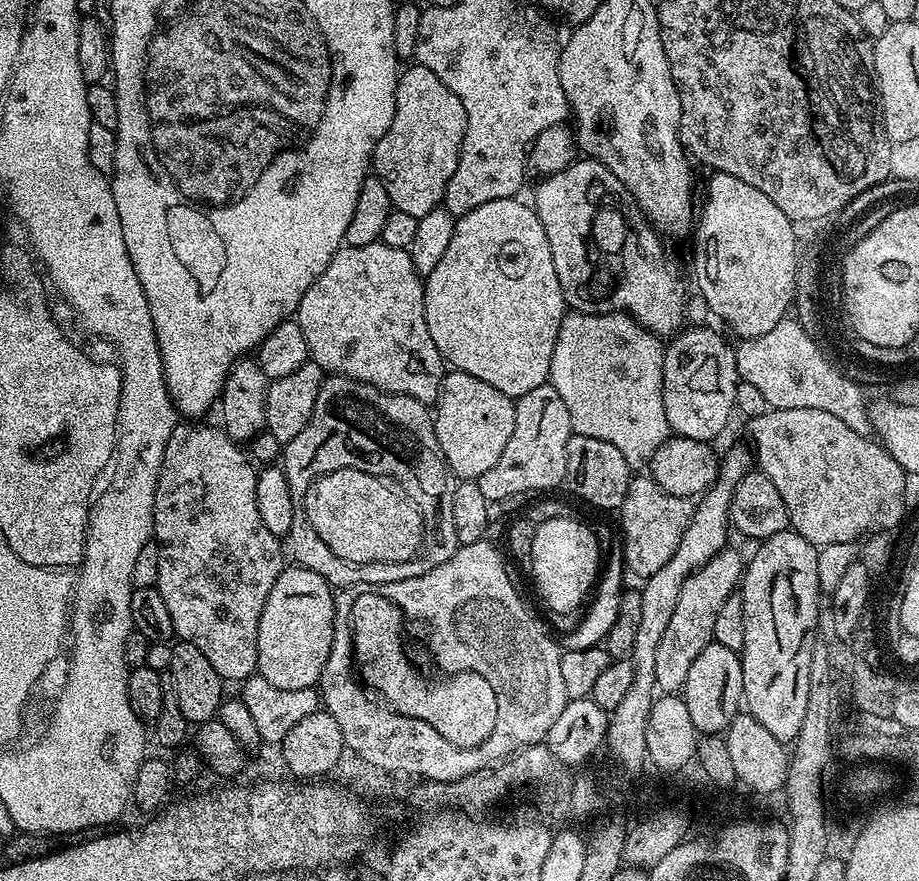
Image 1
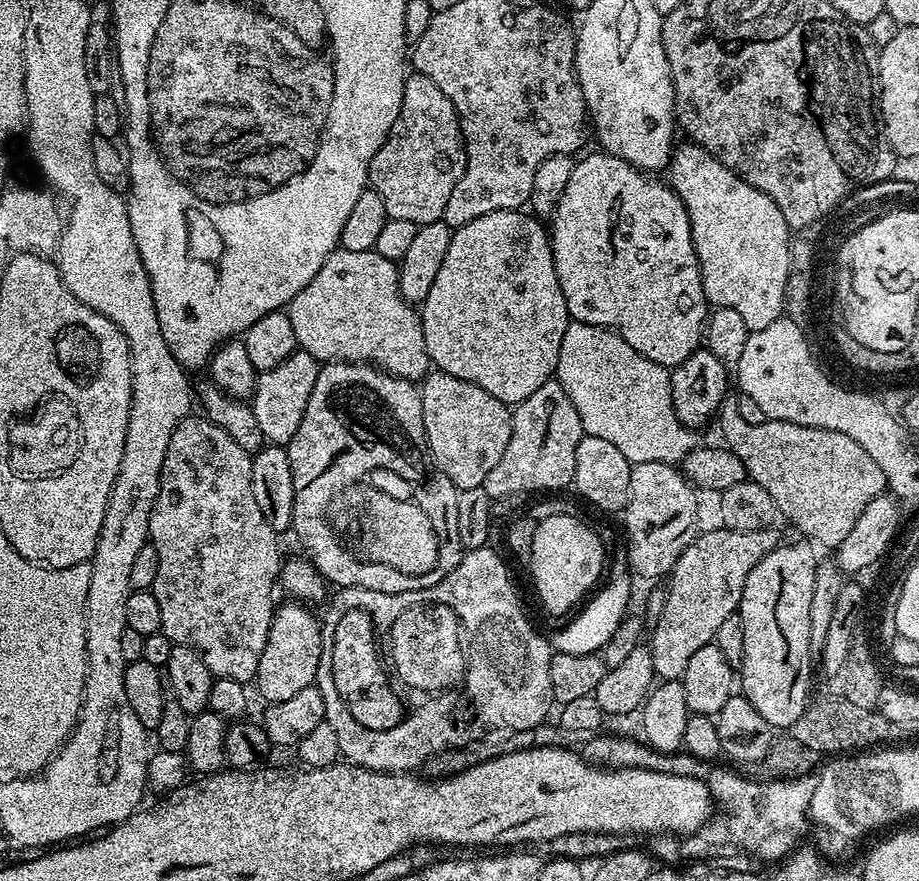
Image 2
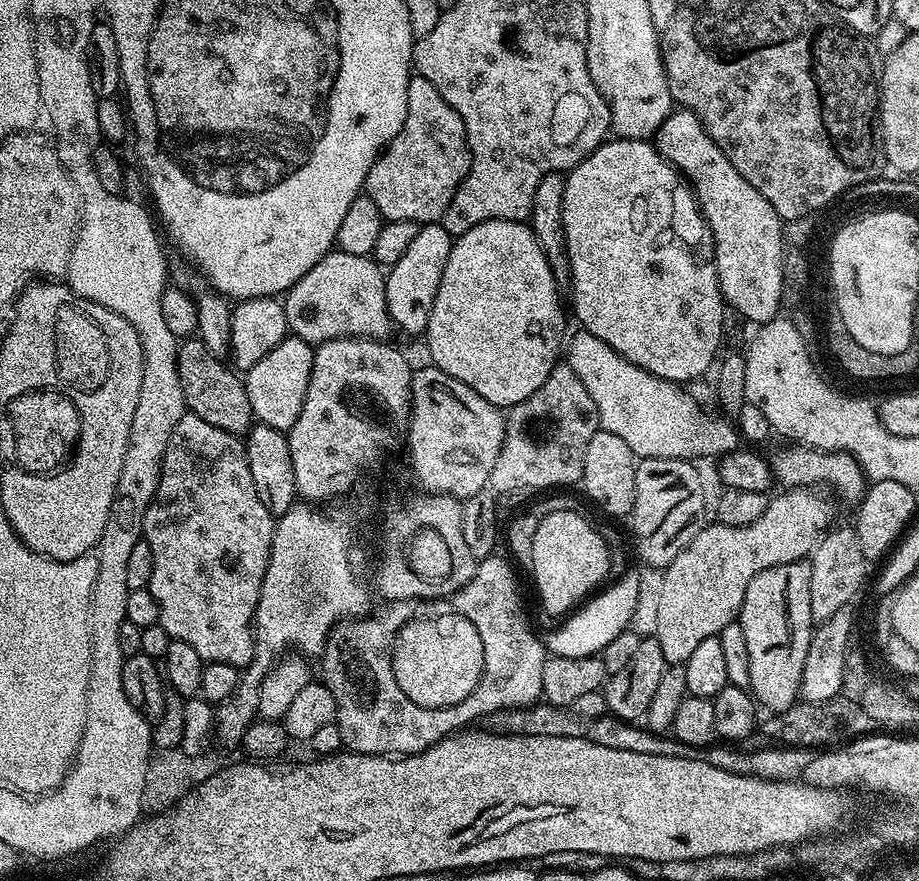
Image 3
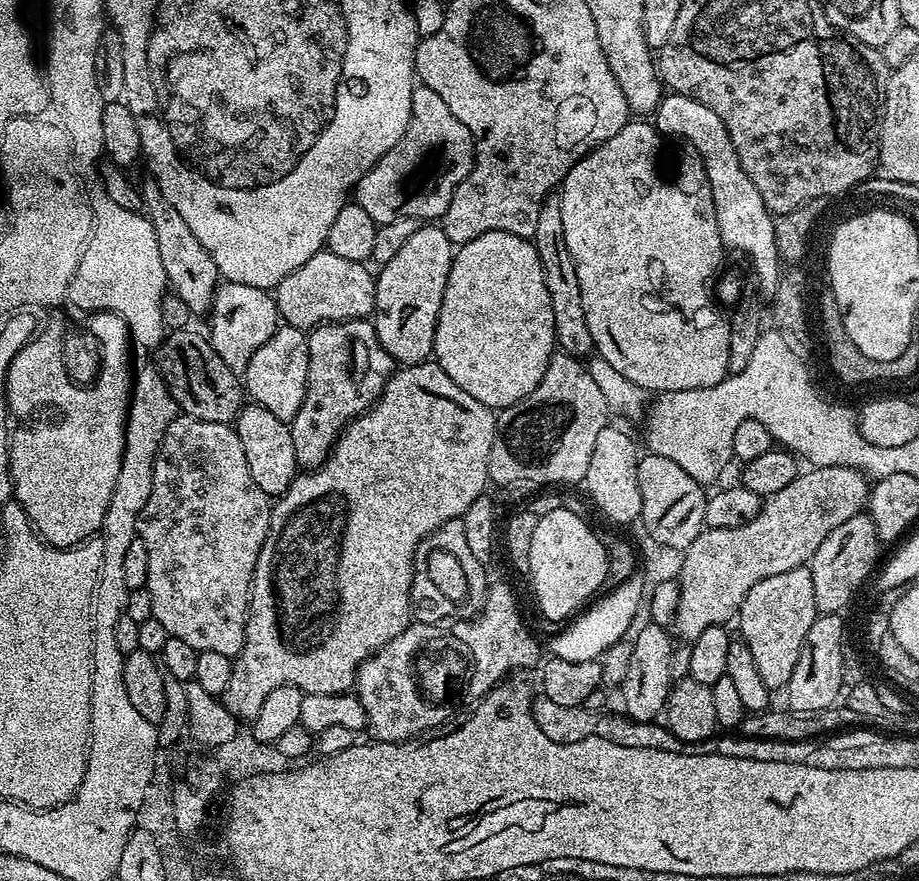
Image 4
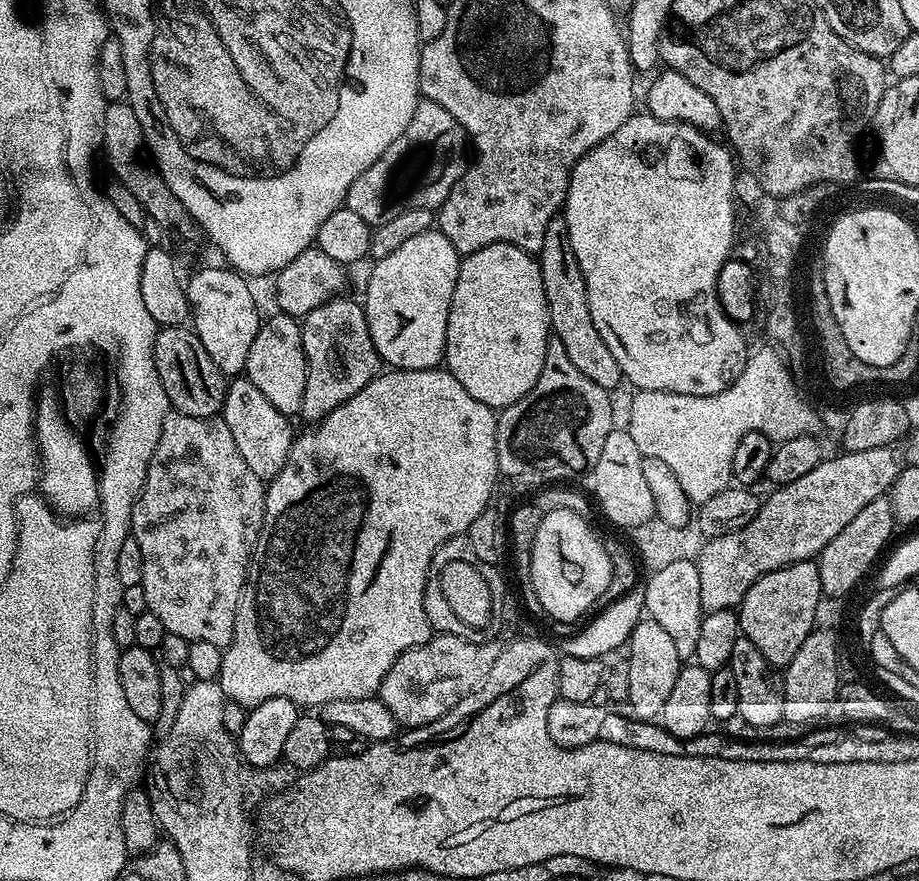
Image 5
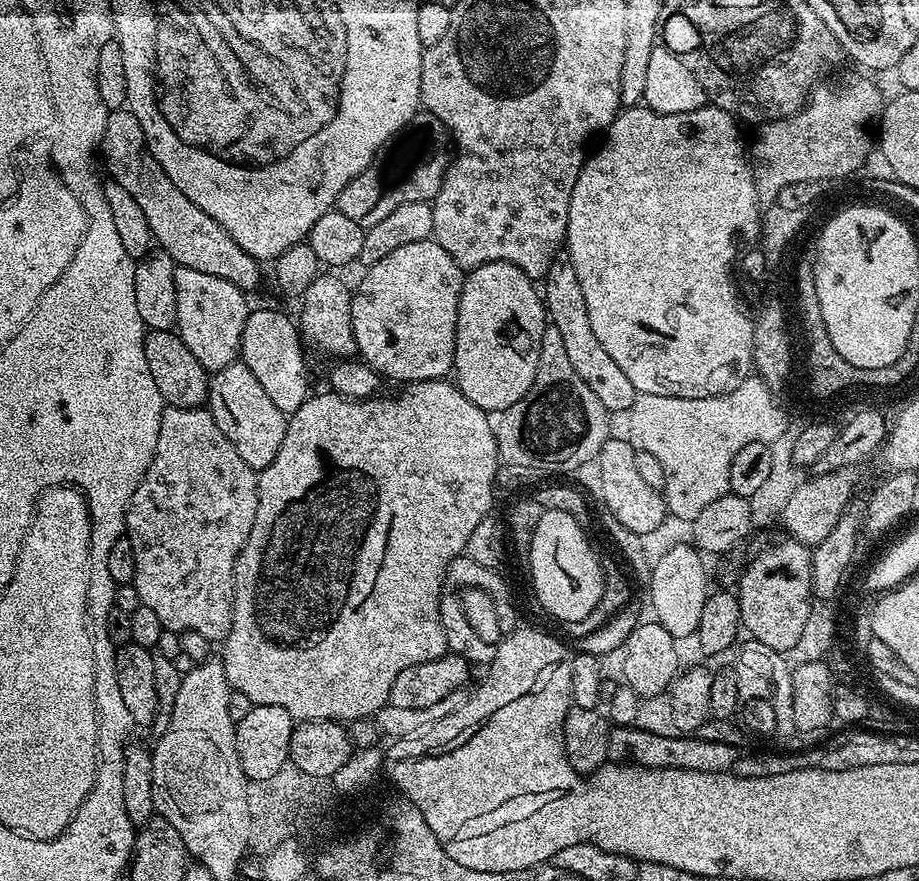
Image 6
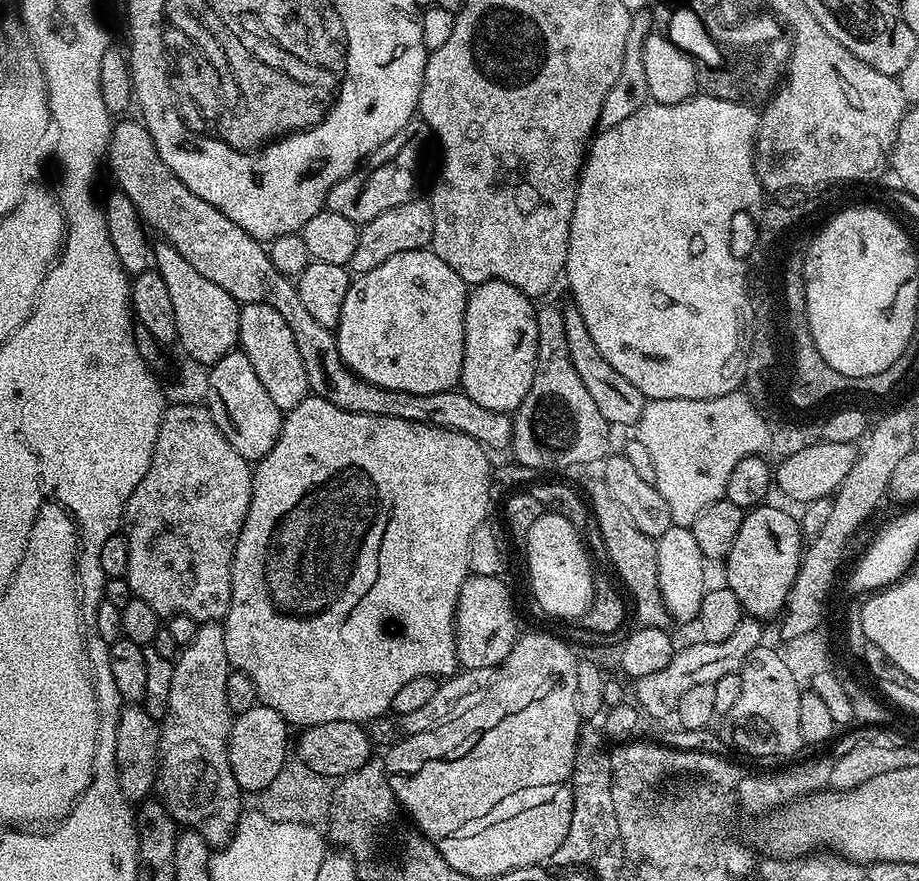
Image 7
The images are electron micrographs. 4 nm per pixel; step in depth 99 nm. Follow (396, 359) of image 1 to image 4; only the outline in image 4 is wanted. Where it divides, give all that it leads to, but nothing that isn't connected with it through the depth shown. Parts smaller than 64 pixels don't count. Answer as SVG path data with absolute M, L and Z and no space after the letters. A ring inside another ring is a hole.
M327 250L316 252L276 285L274 295L281 321L311 330L325 322L371 317L376 312L376 276L371 270L367 263L350 262L350 258L338 258L338 254Z

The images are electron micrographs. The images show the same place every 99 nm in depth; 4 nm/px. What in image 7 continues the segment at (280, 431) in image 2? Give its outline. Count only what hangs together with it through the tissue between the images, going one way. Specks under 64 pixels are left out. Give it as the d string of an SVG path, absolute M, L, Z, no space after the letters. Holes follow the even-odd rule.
M265 304L243 305L240 310L238 344L246 354L246 358L250 358L250 366L254 366L254 374L258 374L263 388L266 389L266 394L270 394L274 406L278 406L281 413L286 414L310 394L306 382L306 366L302 366L302 354L298 354L298 342L294 342L294 334L290 334L290 326L286 326L286 321L282 319L282 314L278 314L278 310L270 310L270 306Z

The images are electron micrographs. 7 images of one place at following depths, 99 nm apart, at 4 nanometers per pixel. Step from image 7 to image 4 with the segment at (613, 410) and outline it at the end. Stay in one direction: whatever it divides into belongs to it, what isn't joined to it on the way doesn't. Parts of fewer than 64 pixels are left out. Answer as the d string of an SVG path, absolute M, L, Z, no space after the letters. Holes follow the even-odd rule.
M559 195L547 196L538 210L538 227L531 239L542 262L546 290L550 290L550 307L554 310L556 343L563 351L577 358L593 355L594 345L590 338L590 326L586 326L586 310L582 310L582 290L578 290L578 270L574 270L574 258L566 250L566 230L562 227L562 202Z

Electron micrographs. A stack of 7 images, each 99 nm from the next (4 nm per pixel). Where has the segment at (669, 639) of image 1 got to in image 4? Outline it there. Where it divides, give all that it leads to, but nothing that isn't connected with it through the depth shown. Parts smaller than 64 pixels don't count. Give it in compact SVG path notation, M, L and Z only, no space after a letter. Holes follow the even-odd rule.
M809 467L790 486L767 497L760 505L758 518L746 522L746 526L730 530L705 527L684 552L684 565L678 577L680 597L674 617L675 635L680 635L681 641L691 642L705 630L727 625L727 620L739 613L744 596L762 578L774 578L774 574L805 567L830 530L842 526L846 518L861 515L869 491L869 477L859 468Z

